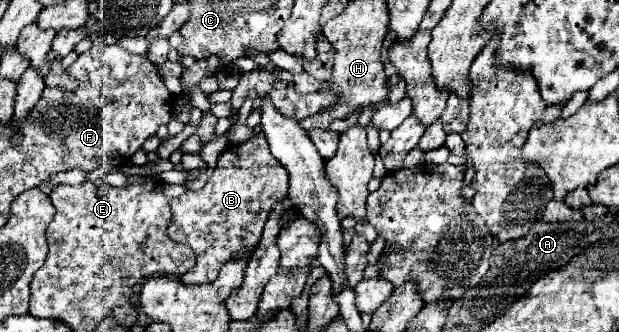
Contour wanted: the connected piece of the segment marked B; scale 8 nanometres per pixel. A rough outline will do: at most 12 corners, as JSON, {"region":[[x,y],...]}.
{"region":[[264,133],[220,154],[200,191],[172,199],[184,283],[250,257],[288,171]]}

